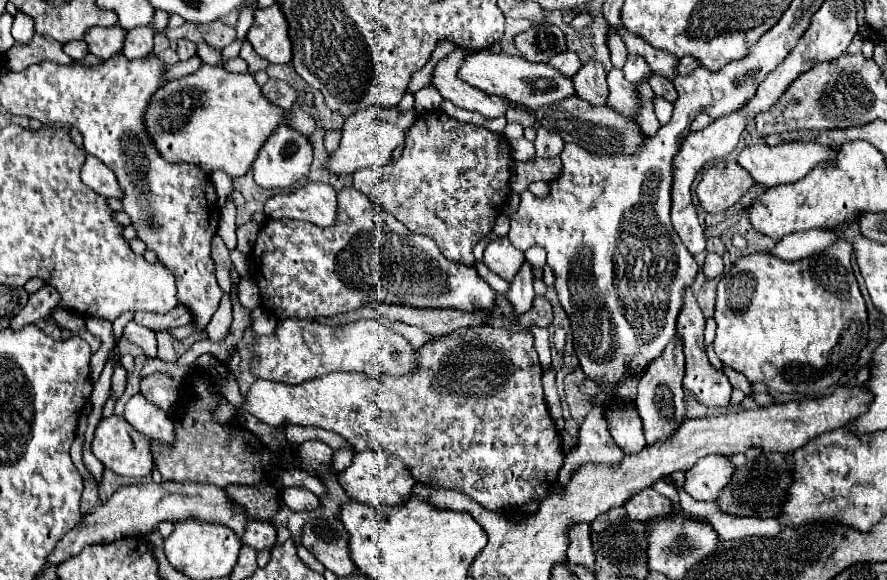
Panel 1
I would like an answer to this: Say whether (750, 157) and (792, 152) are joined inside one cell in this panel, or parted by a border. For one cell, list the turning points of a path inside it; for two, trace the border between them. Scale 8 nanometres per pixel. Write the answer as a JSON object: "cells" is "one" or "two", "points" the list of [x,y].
{"cells":"one","points":[[771,156]]}

